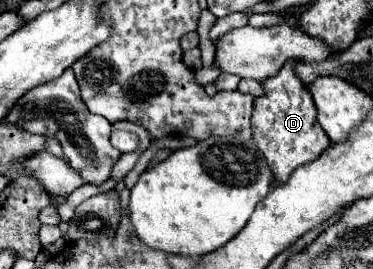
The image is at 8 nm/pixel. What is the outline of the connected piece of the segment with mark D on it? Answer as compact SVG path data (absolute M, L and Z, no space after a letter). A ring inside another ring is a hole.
M287 62L273 78L265 80L263 88L265 96L255 98L251 116L253 140L269 168L273 168L273 184L283 184L297 166L319 158L321 152L331 146L331 140L315 120L317 108L313 108L313 98L305 90L305 84L293 74L293 62Z

